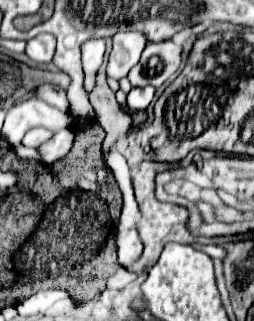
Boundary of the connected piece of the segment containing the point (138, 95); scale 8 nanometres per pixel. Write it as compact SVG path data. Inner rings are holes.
M133 87L127 93L127 107L131 111L145 111L155 97L155 87Z

